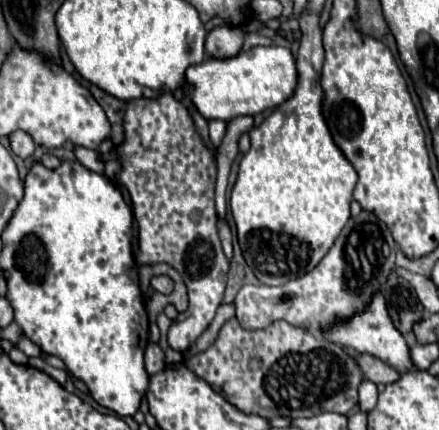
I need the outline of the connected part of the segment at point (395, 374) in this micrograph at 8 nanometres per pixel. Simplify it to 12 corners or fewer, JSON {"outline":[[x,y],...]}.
{"outline":[[354,354],[364,378],[374,384],[390,384],[398,370],[372,354]]}

